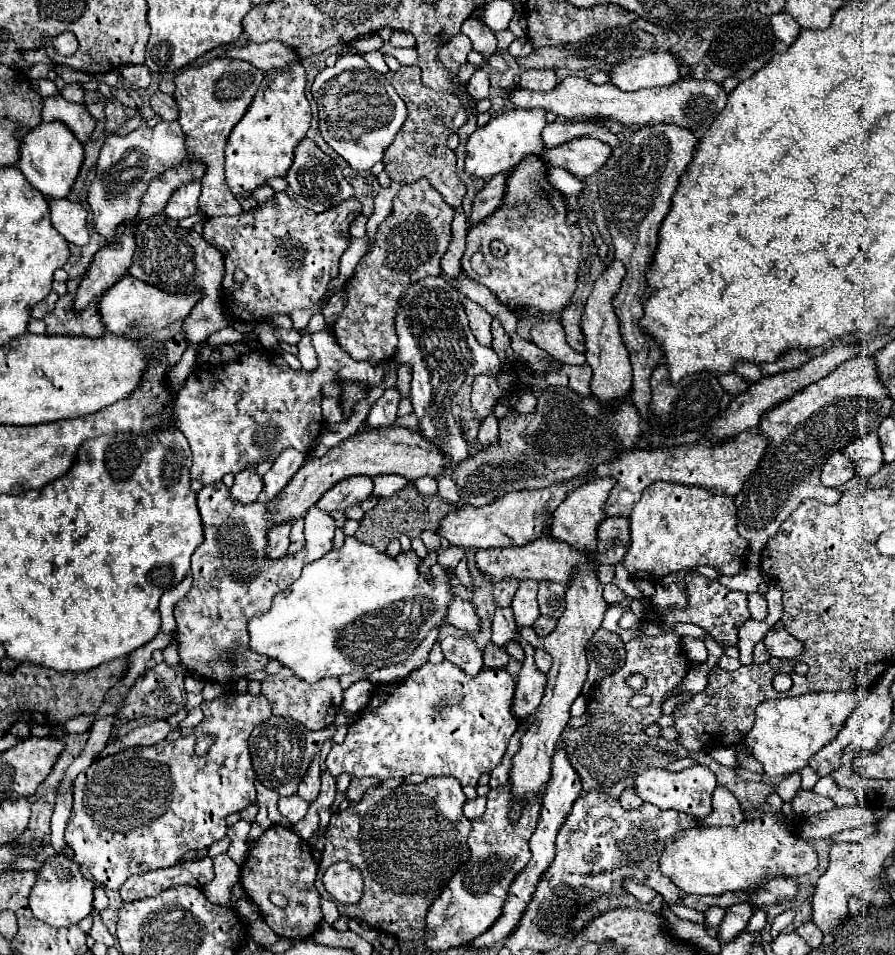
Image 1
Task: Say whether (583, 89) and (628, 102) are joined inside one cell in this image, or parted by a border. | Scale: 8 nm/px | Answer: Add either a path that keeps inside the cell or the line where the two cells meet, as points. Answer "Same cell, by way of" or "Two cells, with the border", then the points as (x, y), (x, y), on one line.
Same cell, by way of (624, 100)

